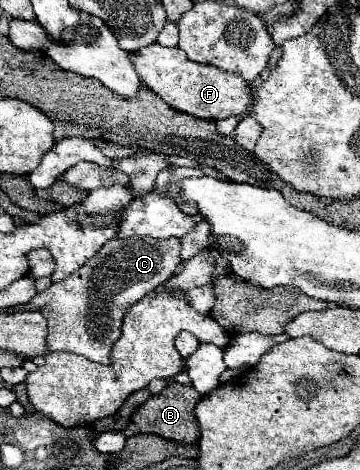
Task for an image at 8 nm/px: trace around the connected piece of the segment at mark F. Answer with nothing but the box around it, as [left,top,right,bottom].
[132,43,252,121]

